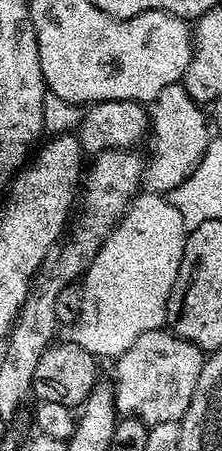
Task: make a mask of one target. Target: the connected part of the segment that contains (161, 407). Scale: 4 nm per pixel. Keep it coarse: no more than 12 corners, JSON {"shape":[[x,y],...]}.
{"shape":[[159,330],[115,357],[121,417],[179,422],[204,369],[199,348]]}

